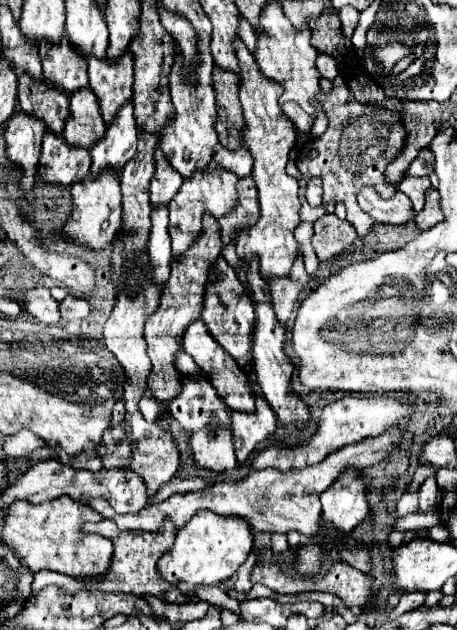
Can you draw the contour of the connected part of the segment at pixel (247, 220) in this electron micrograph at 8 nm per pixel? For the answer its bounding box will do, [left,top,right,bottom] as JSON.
[218,176,258,242]

